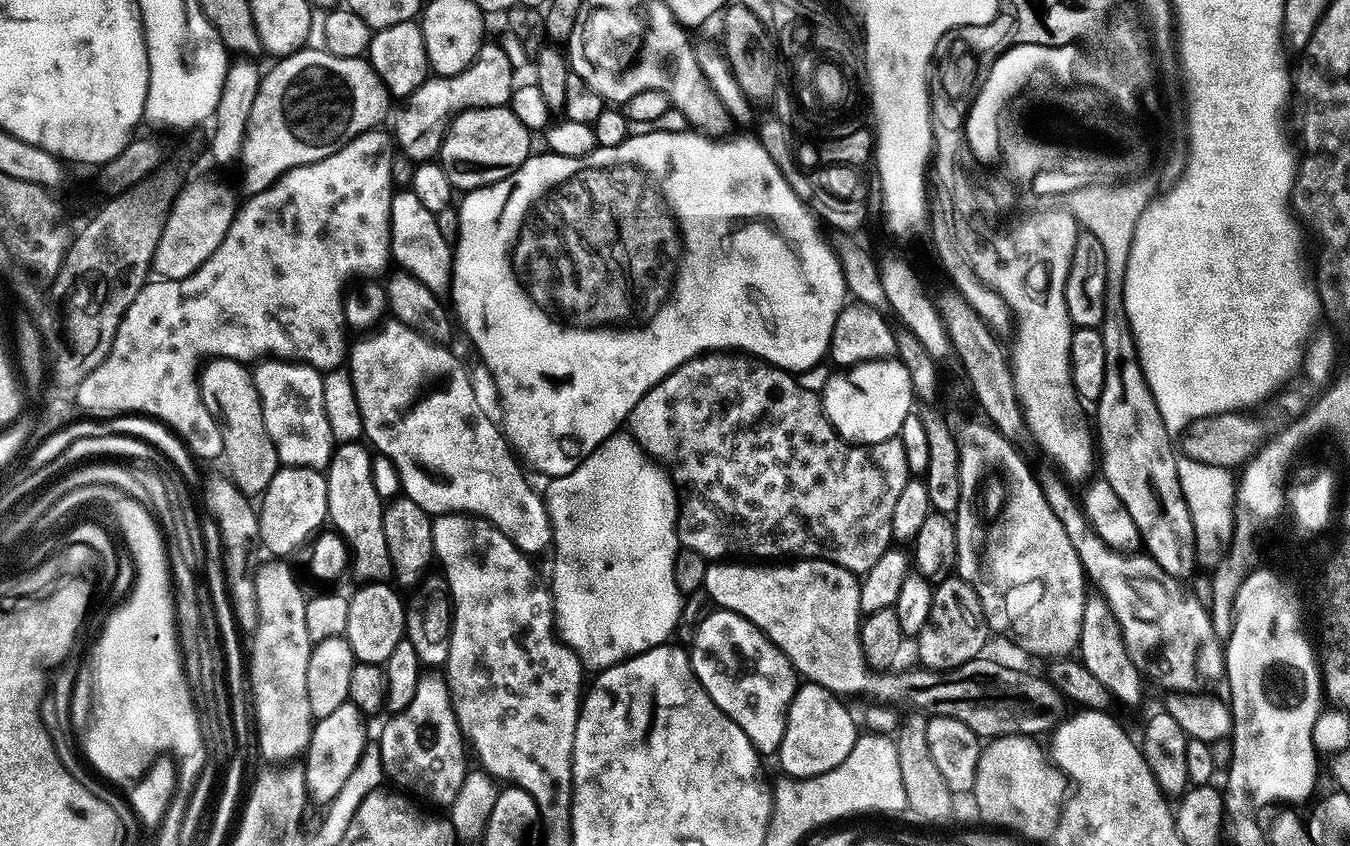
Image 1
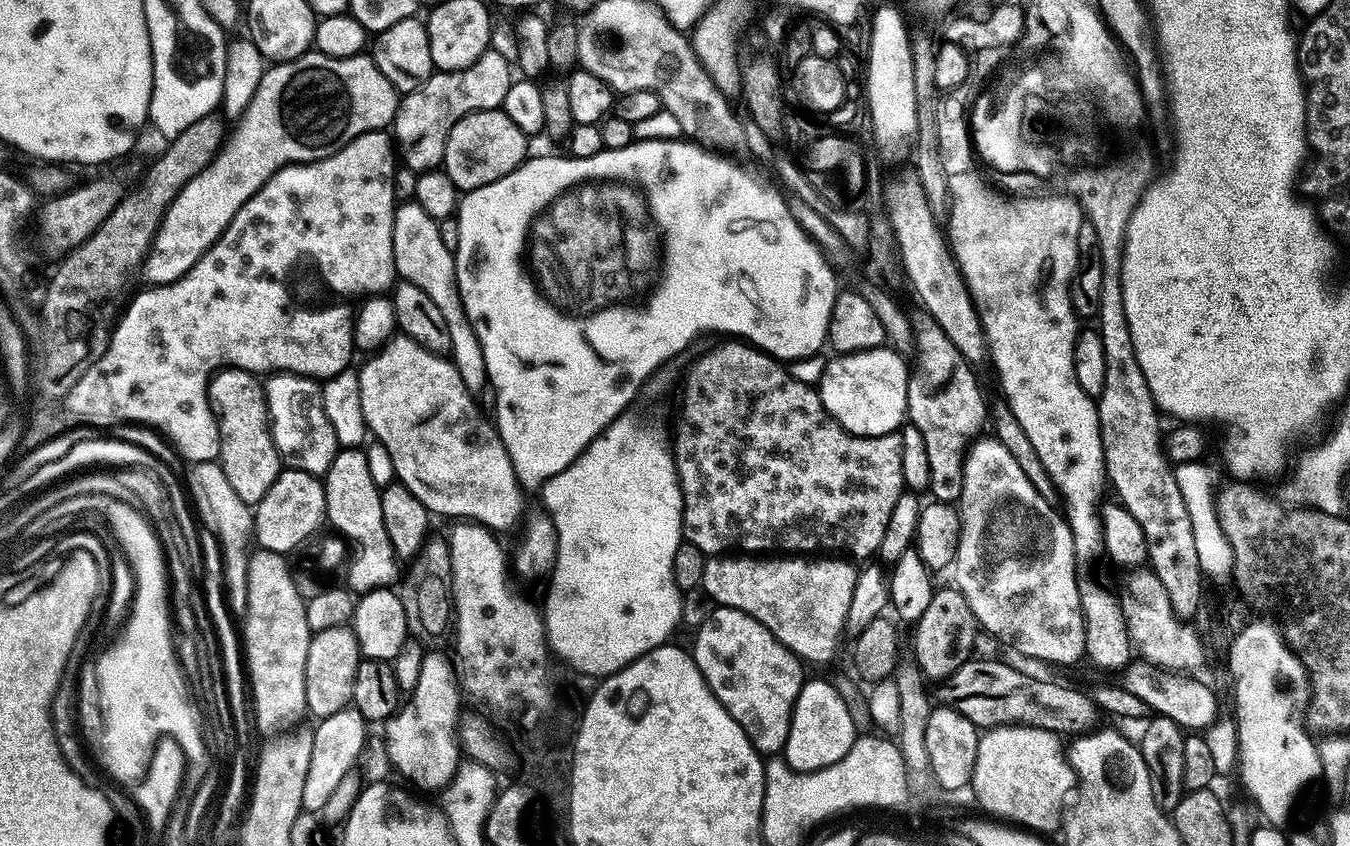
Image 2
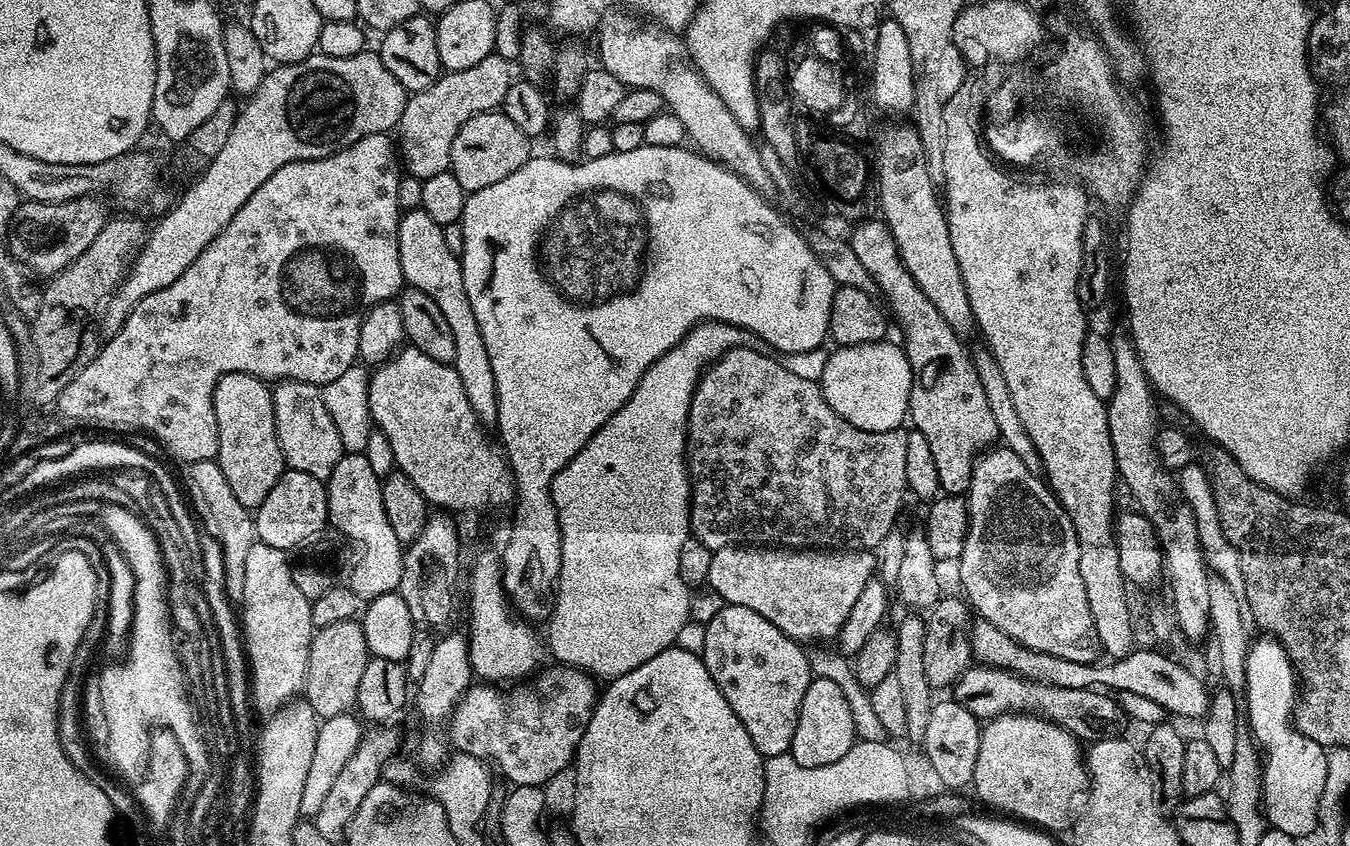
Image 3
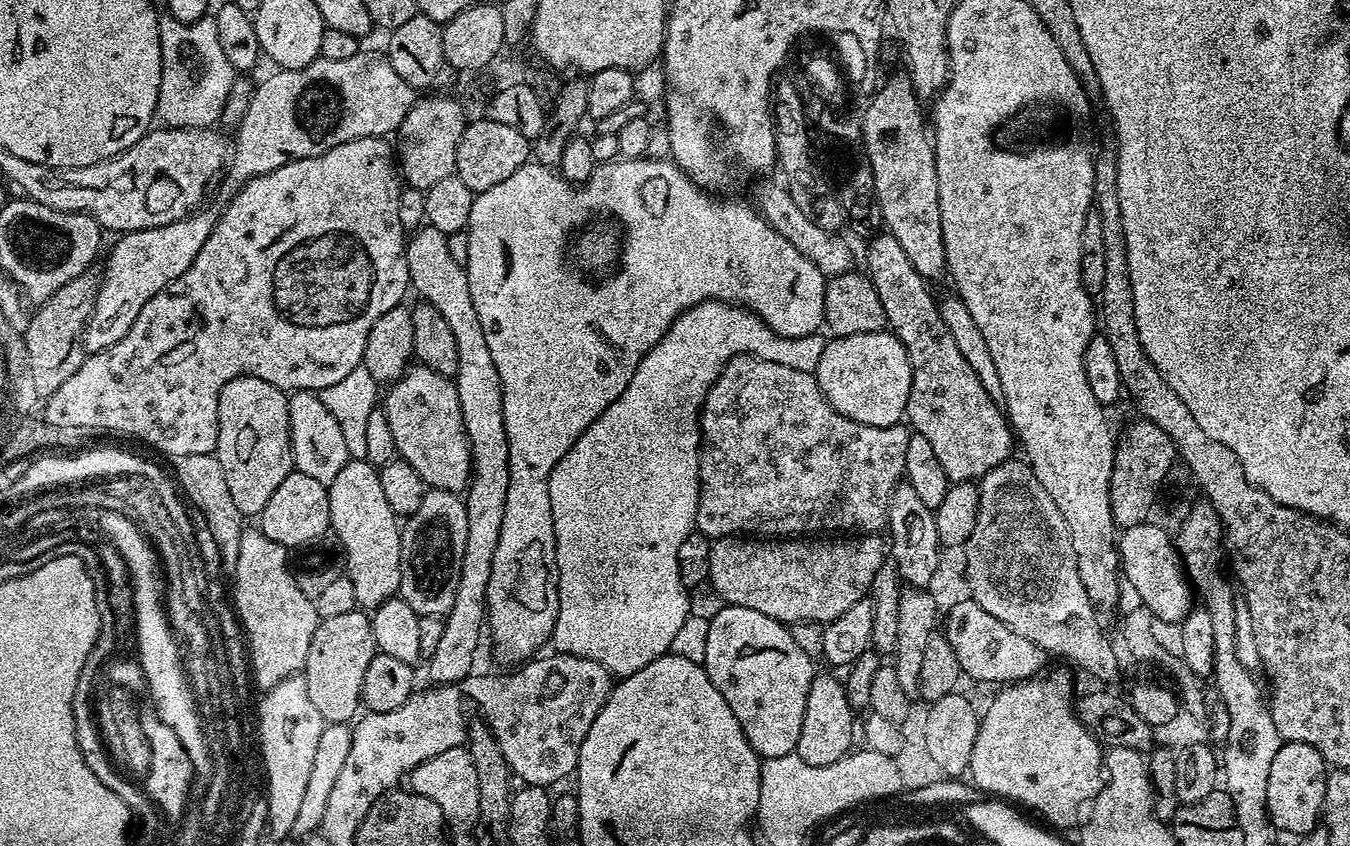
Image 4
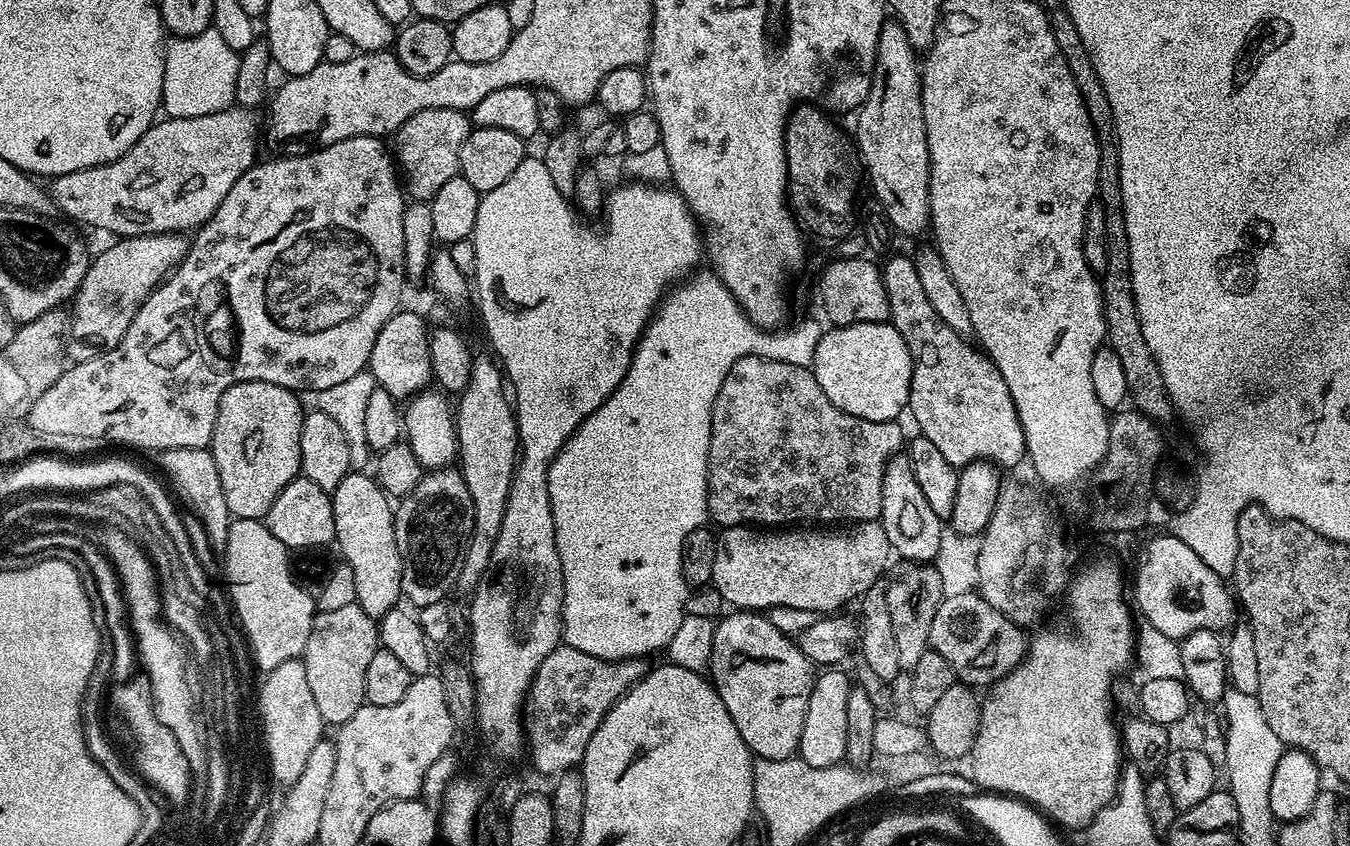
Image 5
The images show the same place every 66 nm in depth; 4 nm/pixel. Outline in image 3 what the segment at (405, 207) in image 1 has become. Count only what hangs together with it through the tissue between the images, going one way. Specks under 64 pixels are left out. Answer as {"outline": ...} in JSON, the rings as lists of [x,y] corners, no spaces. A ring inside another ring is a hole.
{"outline":[[[423,210],[405,211],[398,226],[398,258],[402,262],[405,285],[422,290],[422,294],[427,294],[446,317],[446,323],[454,334],[454,367],[458,378],[462,378],[462,390],[466,390],[466,398],[470,398],[474,414],[481,424],[495,425],[498,418],[498,398],[490,354],[486,354],[486,342],[482,342],[482,330],[478,330],[478,318],[474,318],[470,298],[466,298],[460,258],[447,248],[441,224],[434,222],[434,218],[430,218],[430,214]]]}

